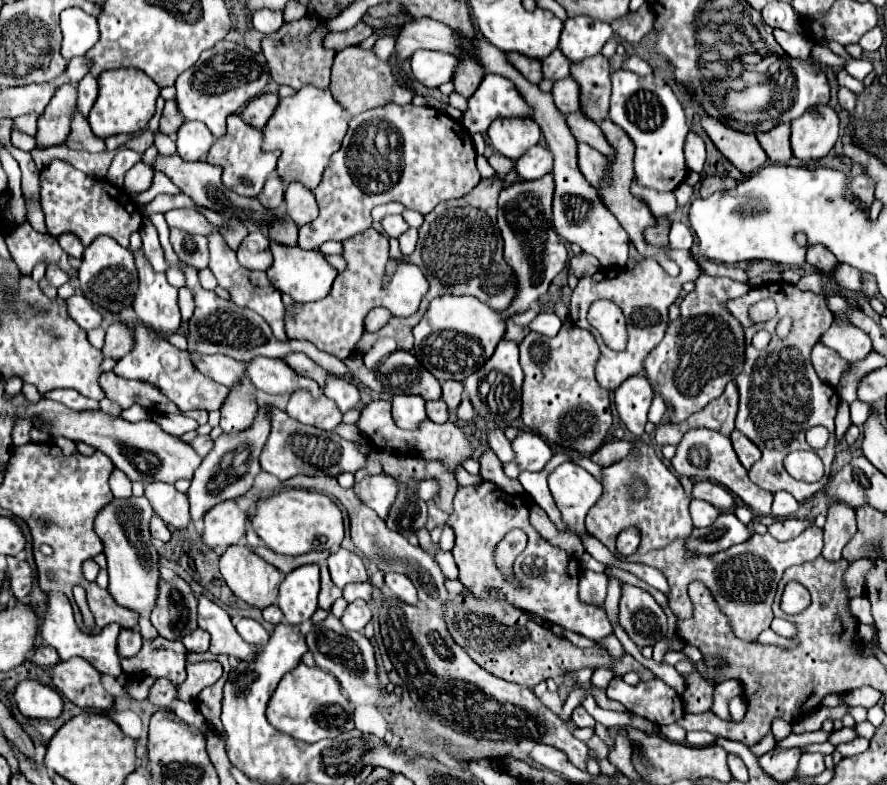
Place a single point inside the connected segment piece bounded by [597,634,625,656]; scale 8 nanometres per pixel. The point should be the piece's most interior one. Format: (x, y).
(611, 643)

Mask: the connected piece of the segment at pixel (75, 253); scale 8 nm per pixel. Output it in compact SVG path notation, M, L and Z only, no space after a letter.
M65 234L65 236L59 236L57 240L59 240L61 246L65 246L65 252L69 256L73 256L73 258L81 258L83 256L83 244L77 240L77 236Z

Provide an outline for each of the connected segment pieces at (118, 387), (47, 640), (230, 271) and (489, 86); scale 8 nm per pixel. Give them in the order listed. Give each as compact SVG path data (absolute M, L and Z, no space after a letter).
M115 372L101 374L99 386L103 388L105 396L111 402L117 402L123 410L129 408L131 404L139 404L147 412L153 412L153 414L179 412L179 408L167 396L163 396L157 388L153 388L151 384L145 384L145 382L139 382L139 380L121 378Z
M49 596L47 598L47 608L45 608L45 614L43 614L43 620L41 620L41 626L39 626L39 634L41 634L43 644L55 648L61 660L81 656L87 662L91 662L101 674L111 674L111 676L121 674L121 664L119 664L119 656L117 656L119 630L121 630L119 624L109 624L99 634L81 632L77 628L75 620L73 620L73 610L71 610L71 604L69 604L67 596Z
M213 228L211 234L207 236L209 240L209 254L211 254L211 260L209 260L209 268L211 272L215 274L219 286L223 286L229 294L231 294L231 300L239 306L245 306L245 308L251 308L255 310L259 316L265 318L265 322L271 326L273 330L273 336L281 342L287 340L285 336L285 330L283 330L283 314L285 314L285 306L281 302L281 292L277 292L277 288L273 288L273 284L269 284L265 272L249 272L245 268L241 268L241 264L237 262L237 256L235 252L225 244L219 228Z
M485 74L477 92L467 102L469 110L463 114L463 126L471 134L487 132L489 124L497 118L531 116L515 86L497 74Z

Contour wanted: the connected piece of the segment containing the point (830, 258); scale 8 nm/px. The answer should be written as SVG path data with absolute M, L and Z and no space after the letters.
M815 244L815 246L807 248L807 262L813 264L815 268L819 268L821 272L831 272L837 266L835 256L821 244Z

